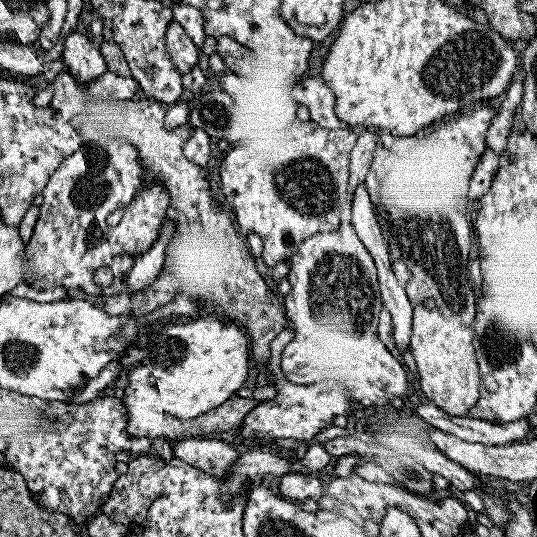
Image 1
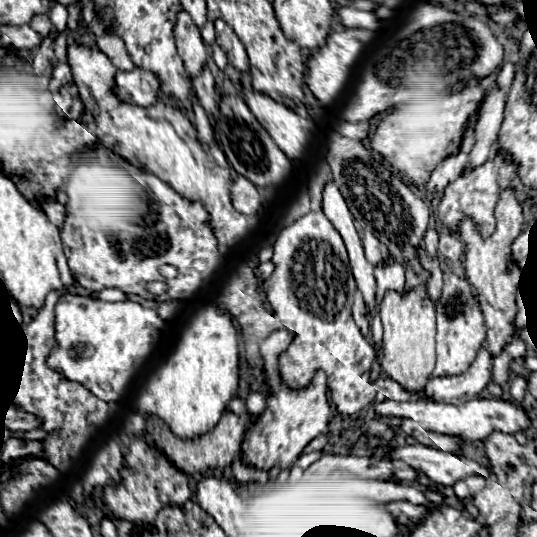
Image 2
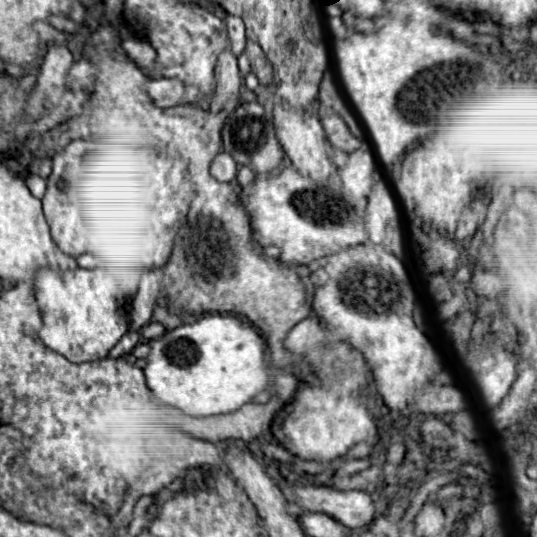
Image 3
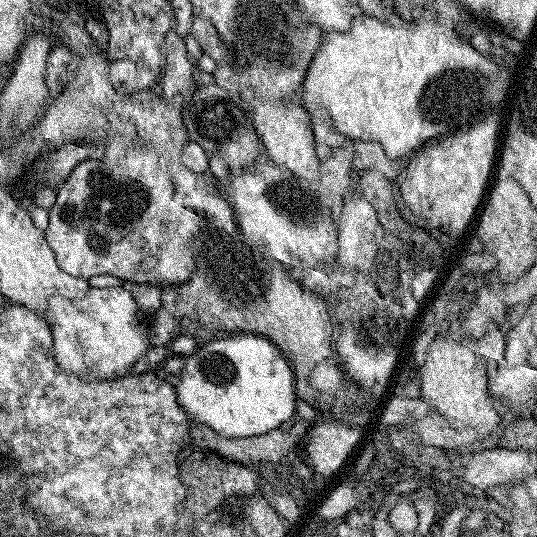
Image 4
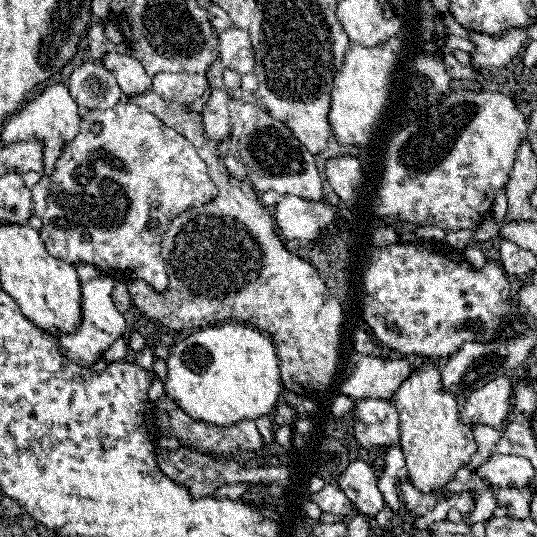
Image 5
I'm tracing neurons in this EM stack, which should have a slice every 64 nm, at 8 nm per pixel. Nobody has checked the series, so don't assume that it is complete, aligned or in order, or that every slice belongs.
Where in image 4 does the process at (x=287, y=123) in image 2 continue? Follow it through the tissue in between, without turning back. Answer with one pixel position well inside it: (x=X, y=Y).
(x=285, y=129)

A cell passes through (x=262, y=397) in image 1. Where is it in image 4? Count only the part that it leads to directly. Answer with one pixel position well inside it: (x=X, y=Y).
(x=308, y=412)

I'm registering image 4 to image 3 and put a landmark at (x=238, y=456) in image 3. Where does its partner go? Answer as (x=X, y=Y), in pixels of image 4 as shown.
(x=268, y=480)

